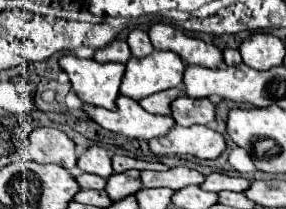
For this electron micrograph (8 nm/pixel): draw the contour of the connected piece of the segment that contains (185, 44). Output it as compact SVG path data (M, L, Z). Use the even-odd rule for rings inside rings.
M157 22L149 28L151 44L157 50L171 50L183 58L185 64L197 64L205 68L219 68L223 64L223 54L217 46L207 44L199 38L187 36L181 28Z

